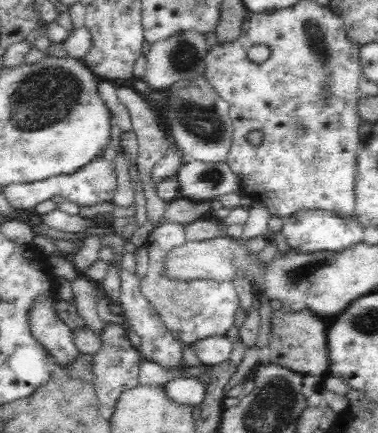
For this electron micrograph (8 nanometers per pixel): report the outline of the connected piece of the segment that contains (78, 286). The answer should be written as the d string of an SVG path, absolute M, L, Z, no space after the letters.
M81 272L71 281L74 303L78 313L86 321L86 325L95 335L101 335L107 322L97 314L99 300L103 296L100 287L88 280Z

